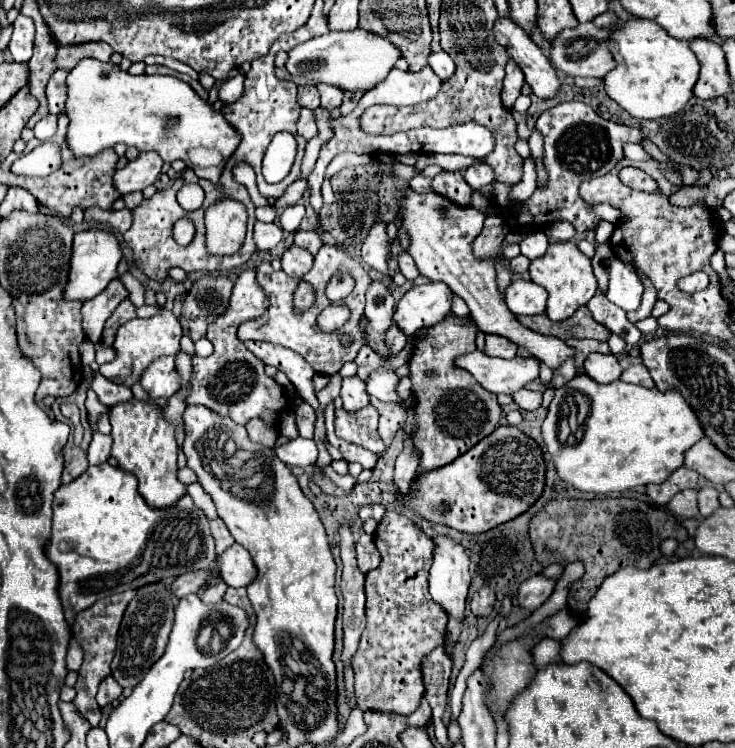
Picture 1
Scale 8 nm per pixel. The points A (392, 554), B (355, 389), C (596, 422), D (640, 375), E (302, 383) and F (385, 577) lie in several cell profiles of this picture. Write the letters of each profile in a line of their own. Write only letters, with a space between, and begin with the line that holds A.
A F
B
C
D
E

